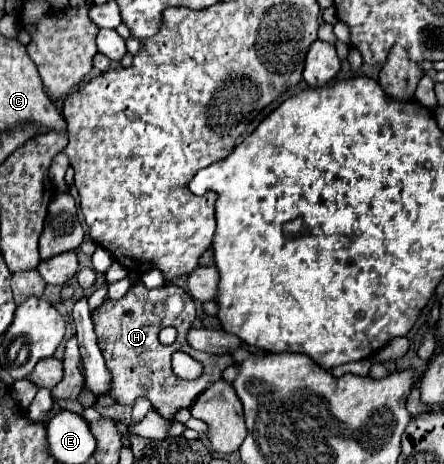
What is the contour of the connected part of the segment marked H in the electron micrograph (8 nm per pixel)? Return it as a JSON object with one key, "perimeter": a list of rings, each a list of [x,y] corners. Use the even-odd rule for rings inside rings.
{"perimeter":[[[134,283],[122,299],[106,301],[100,307],[96,307],[92,311],[92,321],[96,327],[100,351],[106,359],[106,367],[112,377],[110,389],[106,395],[112,397],[118,405],[134,405],[138,399],[148,399],[152,403],[152,407],[166,419],[172,419],[176,415],[176,411],[180,411],[180,409],[192,407],[196,397],[212,381],[218,381],[222,377],[222,371],[234,363],[232,355],[210,355],[210,353],[202,353],[202,351],[188,347],[186,335],[192,329],[194,319],[196,319],[196,309],[194,309],[192,297],[176,285],[168,285],[162,289],[148,289],[148,287],[144,287],[144,283]],[[170,295],[178,295],[186,307],[176,319],[156,315],[156,305],[160,301],[166,301]],[[164,327],[174,327],[178,331],[178,337],[172,345],[162,345],[158,341],[158,333]],[[174,351],[190,353],[194,359],[202,361],[204,375],[196,381],[178,379],[170,367],[170,357]]]}

